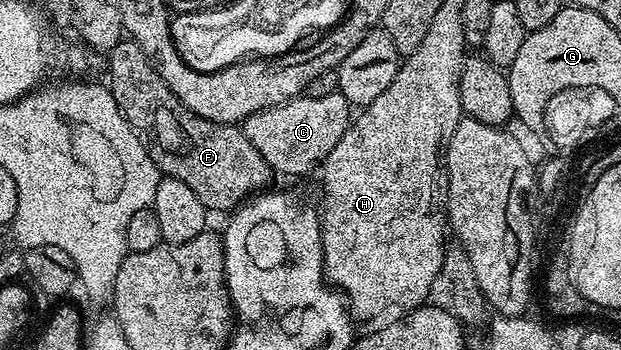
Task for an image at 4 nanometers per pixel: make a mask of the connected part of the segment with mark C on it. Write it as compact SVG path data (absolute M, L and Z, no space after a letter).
M334 93L330 96L301 96L288 102L260 110L242 122L244 135L262 152L266 164L277 175L308 174L319 167L324 157L342 140L350 125L350 107L346 96Z

